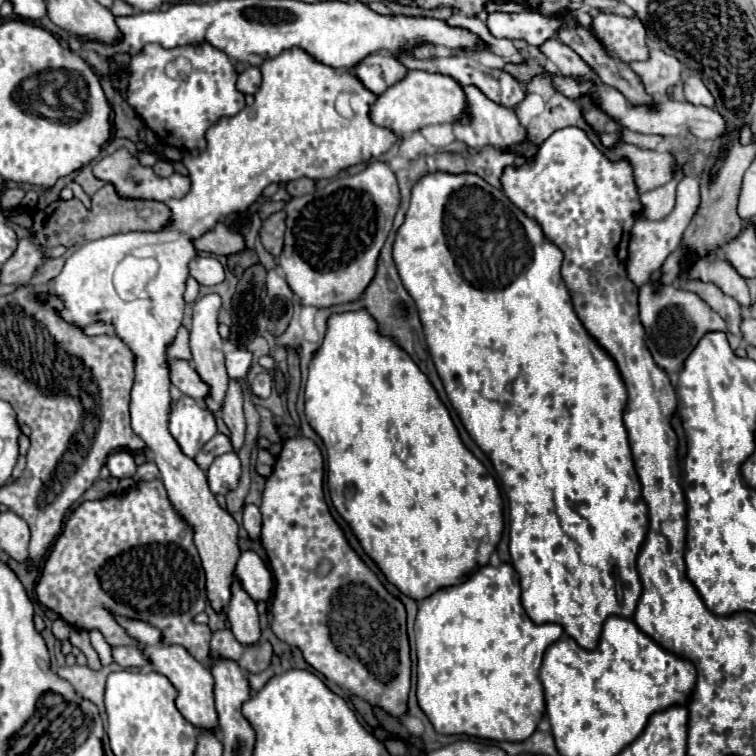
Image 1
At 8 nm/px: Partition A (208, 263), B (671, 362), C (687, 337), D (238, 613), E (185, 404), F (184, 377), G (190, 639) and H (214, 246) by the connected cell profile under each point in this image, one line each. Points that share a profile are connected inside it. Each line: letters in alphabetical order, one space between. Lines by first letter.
A
B C
D
E
F
G
H

